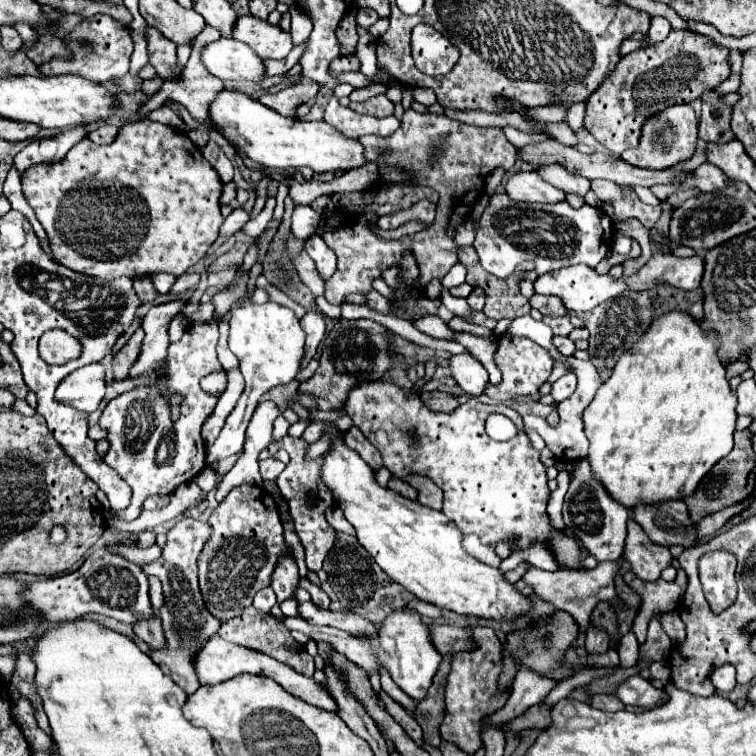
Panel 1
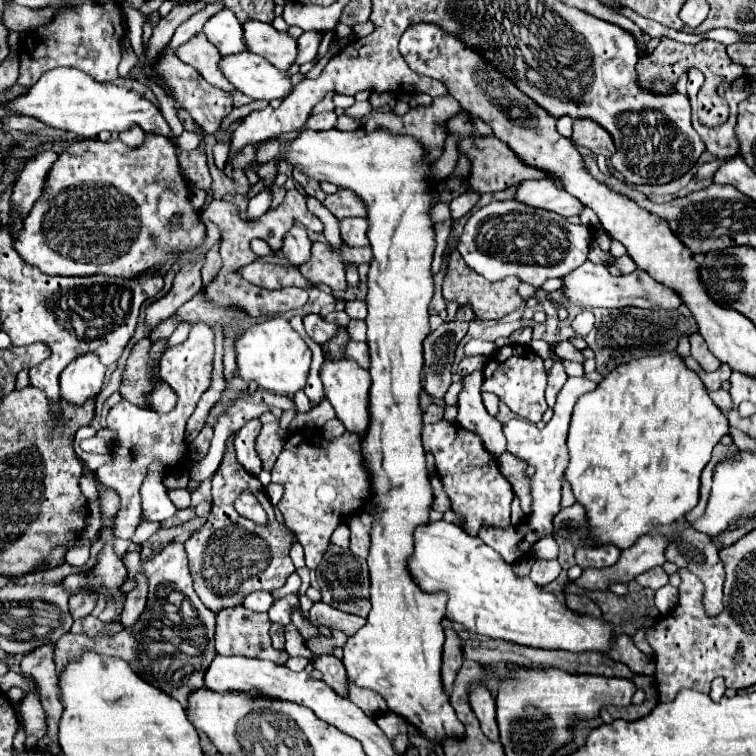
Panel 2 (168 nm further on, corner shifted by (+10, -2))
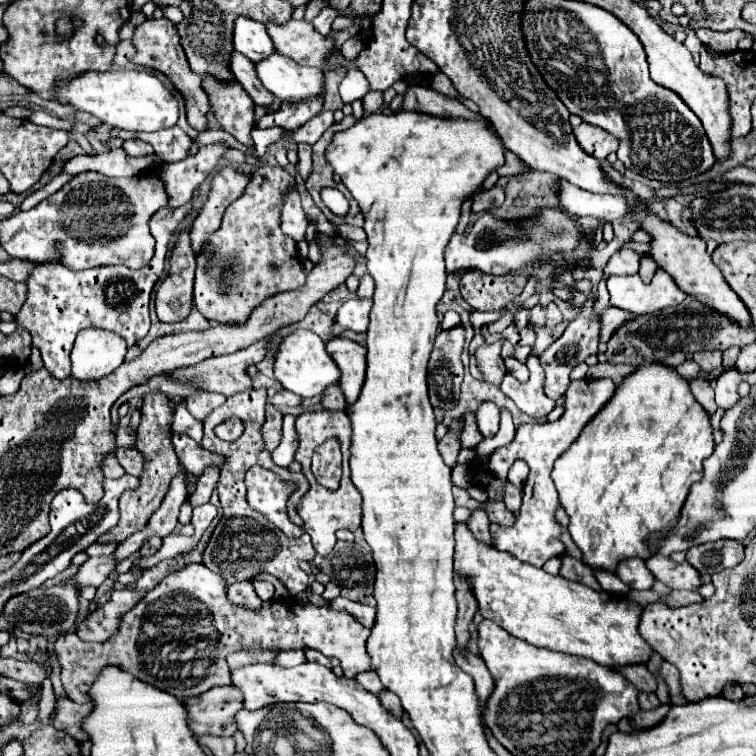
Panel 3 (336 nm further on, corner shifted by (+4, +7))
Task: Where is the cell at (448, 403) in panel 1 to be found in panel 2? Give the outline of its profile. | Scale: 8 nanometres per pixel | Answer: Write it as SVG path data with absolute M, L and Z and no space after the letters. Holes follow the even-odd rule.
M432 404L426 412L424 412L424 424L432 424L432 422L440 422L444 416L444 408L438 404Z

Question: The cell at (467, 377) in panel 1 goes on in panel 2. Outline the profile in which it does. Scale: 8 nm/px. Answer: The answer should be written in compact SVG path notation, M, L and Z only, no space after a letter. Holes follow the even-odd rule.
M474 372L464 378L464 390L460 392L458 400L458 424L470 432L476 432L482 438L484 448L494 458L498 458L500 454L504 454L506 440L502 434L502 424L494 416L490 416L482 404L482 382L482 372Z

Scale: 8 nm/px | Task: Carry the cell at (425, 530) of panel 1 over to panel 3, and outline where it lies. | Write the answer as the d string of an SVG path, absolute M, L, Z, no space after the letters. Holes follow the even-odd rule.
M456 523L454 539L456 539L456 573L472 587L472 593L478 601L478 611L482 613L484 619L502 625L510 635L530 645L546 647L552 651L562 651L578 657L588 657L600 665L626 665L626 663L648 661L652 649L638 633L638 621L642 613L642 607L638 603L612 597L604 591L598 593L582 583L574 583L560 575L548 575L538 567L530 567L528 563L514 559L514 555L506 551L498 551L494 545L486 545L478 541L466 523Z

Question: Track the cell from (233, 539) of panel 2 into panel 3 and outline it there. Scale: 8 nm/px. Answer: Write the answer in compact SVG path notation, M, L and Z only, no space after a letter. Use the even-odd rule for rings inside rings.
M266 389L242 391L242 393L228 397L226 403L216 407L204 421L202 447L224 457L224 463L220 469L220 481L218 481L218 495L220 495L220 503L222 503L224 513L222 513L222 519L218 521L216 529L212 531L208 545L202 553L202 565L208 567L210 571L222 575L222 579L226 579L226 585L250 581L258 573L272 573L274 577L278 577L284 583L284 587L292 595L296 595L298 591L304 591L308 585L308 575L300 569L300 561L310 561L310 559L314 559L314 553L316 553L312 547L310 535L304 533L300 539L288 539L276 525L272 525L268 519L264 519L254 509L250 509L246 503L246 497L244 497L246 495L244 473L252 465L266 467L266 469L274 471L282 481L296 485L294 493L288 499L288 515L296 525L300 525L300 527L304 525L296 513L296 503L308 491L308 481L302 473L290 473L286 467L282 469L272 463L270 453L264 449L262 435L260 435L260 427L264 423L264 407L266 407ZM228 417L242 417L242 423L244 423L244 433L232 443L220 441L218 435L214 433L214 427L220 425L222 421L226 421Z

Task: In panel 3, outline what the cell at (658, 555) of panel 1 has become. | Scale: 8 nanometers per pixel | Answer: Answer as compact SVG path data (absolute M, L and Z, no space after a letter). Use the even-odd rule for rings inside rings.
M654 555L645 562L650 573L670 589L692 591L700 587L698 571L690 563L674 563L670 557Z

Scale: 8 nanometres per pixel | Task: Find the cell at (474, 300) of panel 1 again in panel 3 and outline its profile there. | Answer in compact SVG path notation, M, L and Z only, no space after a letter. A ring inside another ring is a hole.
M464 327L440 331L434 341L434 349L428 363L428 391L434 407L444 401L456 401L460 395L460 383L464 375L462 367L462 347L464 347Z

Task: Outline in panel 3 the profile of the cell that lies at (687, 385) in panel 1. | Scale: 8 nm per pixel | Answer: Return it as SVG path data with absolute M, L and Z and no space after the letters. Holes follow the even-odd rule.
M648 363L648 365L638 365L634 369L634 373L626 375L622 379L622 383L616 387L614 391L614 399L610 399L610 403L606 403L606 407L602 407L602 411L598 411L598 415L594 415L594 419L590 419L590 423L586 423L586 429L582 429L580 437L556 459L554 463L554 471L552 471L552 479L556 483L556 489L560 493L560 505L566 509L568 517L570 517L570 523L568 523L568 533L572 537L572 541L582 549L584 553L584 563L590 565L590 567L598 567L598 569L608 569L608 571L614 571L616 563L620 559L626 559L626 557L640 557L640 559L648 559L652 555L652 549L644 545L646 537L652 533L652 531L668 531L678 519L678 511L682 509L684 501L686 501L686 495L692 487L692 483L696 483L698 479L702 479L702 463L708 455L712 455L714 451L714 435L712 435L712 423L710 423L710 415L708 411L694 399L692 391L690 391L690 385L686 379L682 379L678 375L678 371L674 367L668 367L664 363ZM596 529L598 535L600 535L600 543L594 545L592 539L590 539L590 531Z

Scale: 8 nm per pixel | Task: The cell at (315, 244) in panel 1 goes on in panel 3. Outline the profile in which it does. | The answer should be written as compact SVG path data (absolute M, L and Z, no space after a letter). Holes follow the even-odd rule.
M292 191L286 197L284 207L282 207L282 231L296 241L304 241L306 229L308 229L308 217L302 209L300 195L296 191Z

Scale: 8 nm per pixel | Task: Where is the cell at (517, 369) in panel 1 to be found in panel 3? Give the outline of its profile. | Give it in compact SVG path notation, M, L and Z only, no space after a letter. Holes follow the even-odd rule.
M528 355L526 367L530 369L530 379L526 383L518 381L512 373L506 373L500 381L500 391L508 395L520 411L524 411L534 419L540 419L554 409L554 401L548 399L546 393L542 391L544 371L542 371L542 365L538 363L538 357Z

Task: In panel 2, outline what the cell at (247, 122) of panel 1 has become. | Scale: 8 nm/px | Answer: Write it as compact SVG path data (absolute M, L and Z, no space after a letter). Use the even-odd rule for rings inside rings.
M356 128L350 132L338 132L338 130L324 130L324 132L302 132L298 134L294 140L280 144L276 140L268 140L264 144L260 144L258 150L258 164L264 164L272 158L276 160L286 160L292 166L300 168L304 174L312 176L318 182L332 182L338 188L346 188L352 190L366 206L366 220L368 220L368 240L370 240L370 248L372 248L372 262L370 262L370 270L368 270L368 296L366 296L366 304L368 304L368 316L366 316L366 342L368 342L368 354L370 354L370 378L372 378L372 386L370 386L370 394L368 394L368 430L366 436L362 438L360 444L360 452L364 456L364 468L368 472L368 480L372 486L370 492L370 500L368 500L368 508L366 512L370 512L374 516L372 520L372 528L370 528L370 554L368 554L368 572L370 572L370 604L372 610L368 614L366 626L362 626L354 636L348 638L348 644L344 646L344 666L348 676L362 688L370 688L374 692L378 692L386 704L388 710L392 710L394 714L402 716L406 722L410 722L426 740L430 740L436 746L442 746L446 742L446 738L462 738L464 736L464 724L456 718L456 712L450 704L450 696L444 692L442 686L442 678L440 678L440 668L442 668L442 646L444 646L444 628L442 628L442 620L446 618L446 600L448 596L444 592L426 592L422 590L410 570L408 570L408 560L412 556L414 550L414 530L418 526L426 526L430 524L430 510L432 510L432 502L434 502L434 494L432 494L432 486L430 486L430 476L428 476L428 468L426 468L426 458L424 458L424 446L422 446L422 408L420 408L420 392L422 392L422 382L420 382L420 370L424 364L422 358L422 344L424 338L430 334L430 324L428 324L428 304L434 296L434 274L432 274L432 258L434 258L434 248L436 248L436 240L434 240L434 222L430 218L430 208L432 208L432 186L430 186L430 178L432 178L432 168L430 162L424 158L424 146L408 136L408 134L390 134L390 132L366 132L364 128Z

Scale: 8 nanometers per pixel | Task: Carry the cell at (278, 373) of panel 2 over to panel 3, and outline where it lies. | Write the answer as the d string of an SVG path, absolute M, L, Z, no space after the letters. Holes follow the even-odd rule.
M296 329L288 337L280 339L274 349L274 377L282 383L284 389L300 395L314 397L320 395L330 383L340 379L340 371L334 365L332 357L326 353L324 341L310 329Z

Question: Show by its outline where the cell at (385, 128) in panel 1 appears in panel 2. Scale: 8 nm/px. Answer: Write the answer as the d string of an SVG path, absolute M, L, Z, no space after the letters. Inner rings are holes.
M320 112L320 114L312 114L312 116L308 118L308 122L300 128L300 132L302 132L302 130L314 130L314 132L330 130L330 128L334 128L336 118L338 118L338 116L336 116L334 112Z

